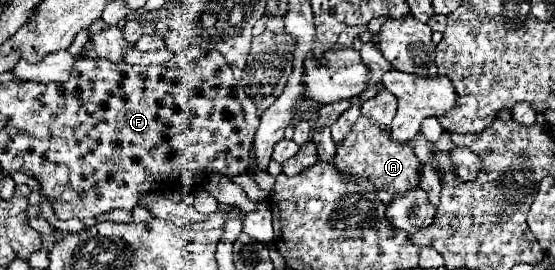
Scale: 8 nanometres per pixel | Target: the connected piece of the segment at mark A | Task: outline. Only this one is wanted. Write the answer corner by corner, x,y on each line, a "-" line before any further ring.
381,90
375,98
363,102
361,116
343,140
337,146
335,166
345,176
361,176
375,184
379,198
387,204
393,200
395,194
407,192
419,186
419,172
417,160
413,150
407,144
395,144
391,140
391,120
397,110
397,98
391,92

